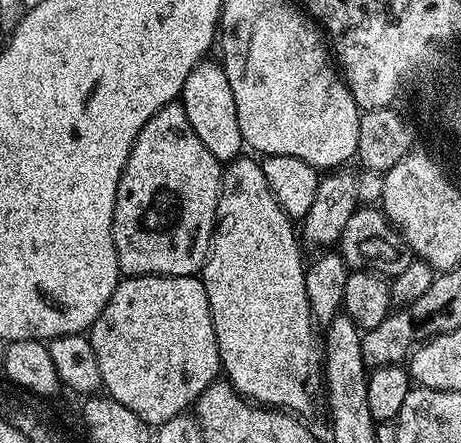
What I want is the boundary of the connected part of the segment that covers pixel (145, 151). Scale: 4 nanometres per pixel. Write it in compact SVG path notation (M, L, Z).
M174 103L172 105L164 105L158 113L156 113L151 119L147 119L147 123L143 127L143 131L139 131L139 135L135 139L135 143L131 147L129 152L129 158L127 163L121 169L121 178L119 179L119 191L115 195L115 211L113 212L113 238L115 239L115 251L117 252L117 267L122 274L131 277L192 277L200 274L205 268L205 259L209 256L209 246L213 240L215 232L215 222L217 220L217 201L221 197L221 174L223 172L222 162L215 159L215 155L211 155L211 151L207 151L207 147L203 147L203 142L199 140L199 135L195 135L195 130L191 127L191 122L187 119L187 111L183 111L183 107L180 103Z

